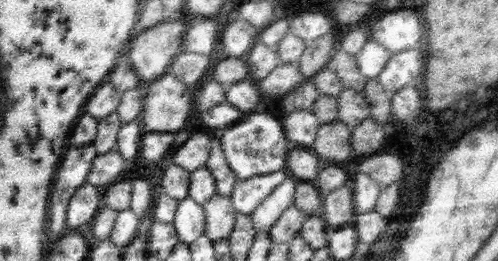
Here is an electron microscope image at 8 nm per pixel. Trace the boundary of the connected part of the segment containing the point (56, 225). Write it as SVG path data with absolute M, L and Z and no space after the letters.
M92 145L81 148L67 146L67 152L63 156L63 162L57 170L57 178L53 184L55 190L51 192L51 200L49 200L51 238L61 238L63 230L69 231L68 202L77 188L86 181L96 156L95 148Z

